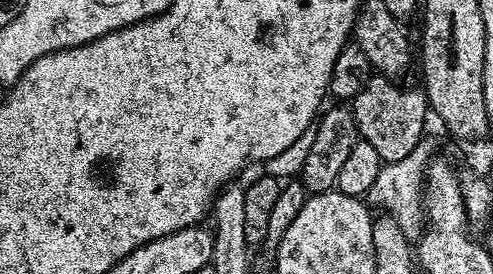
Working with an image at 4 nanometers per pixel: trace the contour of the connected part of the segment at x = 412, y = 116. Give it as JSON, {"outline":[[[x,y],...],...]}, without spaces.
{"outline":[[[370,76],[369,82],[351,102],[353,118],[357,124],[360,140],[371,143],[379,151],[382,162],[404,159],[421,138],[426,136],[425,113],[427,102],[420,88],[408,89],[392,77]]]}

